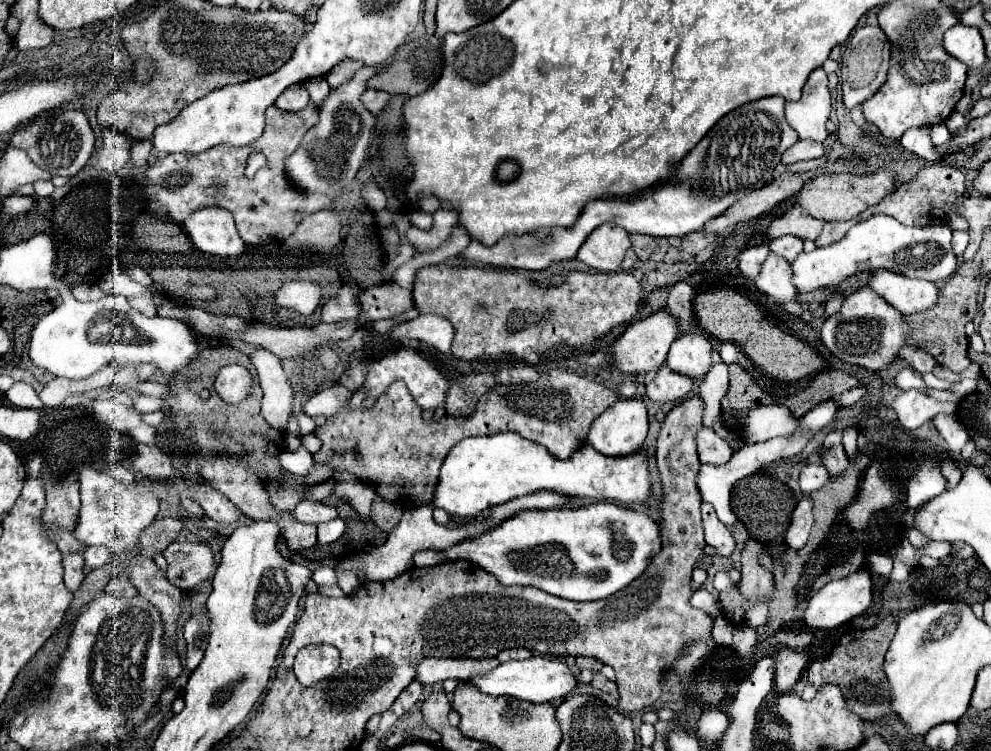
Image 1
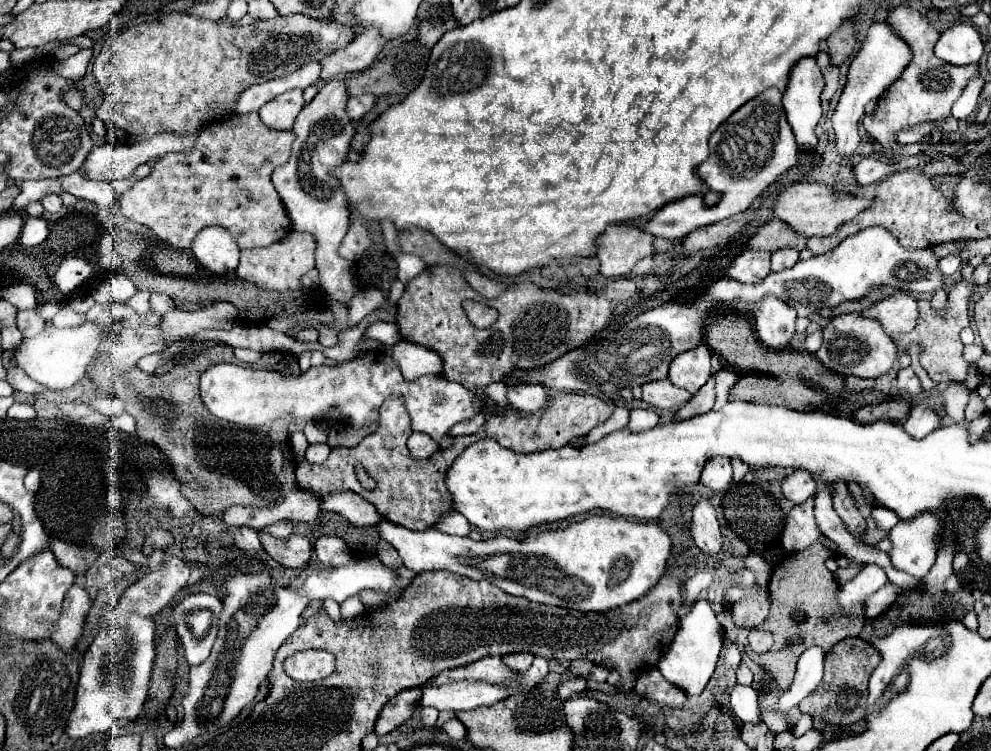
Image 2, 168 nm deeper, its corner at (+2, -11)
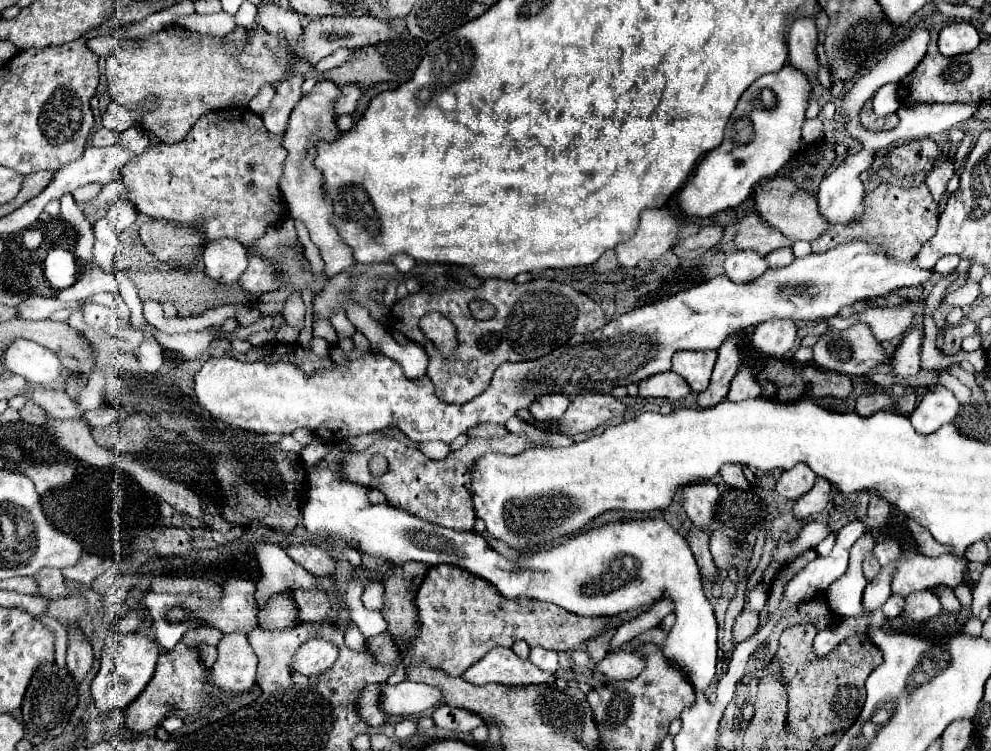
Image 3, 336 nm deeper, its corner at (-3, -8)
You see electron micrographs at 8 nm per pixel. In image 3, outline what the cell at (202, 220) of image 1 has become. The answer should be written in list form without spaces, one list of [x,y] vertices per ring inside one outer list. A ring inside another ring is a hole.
[[[231,238],[207,242],[203,248],[203,266],[219,282],[237,282],[247,268],[247,248]]]

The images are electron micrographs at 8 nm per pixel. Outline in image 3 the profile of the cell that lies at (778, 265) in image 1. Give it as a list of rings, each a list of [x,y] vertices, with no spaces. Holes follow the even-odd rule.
[[[767,320],[765,324],[755,326],[755,332],[751,336],[751,348],[761,356],[783,358],[793,348],[795,338],[797,338],[797,320]]]

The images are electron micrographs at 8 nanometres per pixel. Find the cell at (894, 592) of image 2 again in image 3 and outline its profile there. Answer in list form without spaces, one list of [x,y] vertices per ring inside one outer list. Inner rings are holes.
[[[913,552],[911,558],[903,560],[893,578],[893,594],[909,596],[917,590],[929,590],[939,584],[947,584],[955,588],[965,580],[967,560],[955,560],[951,554],[941,554],[937,558],[929,558]]]

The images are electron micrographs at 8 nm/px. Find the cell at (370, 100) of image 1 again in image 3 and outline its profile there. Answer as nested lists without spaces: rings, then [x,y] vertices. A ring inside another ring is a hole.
[[[355,84],[343,86],[343,88],[341,88],[341,96],[339,96],[339,100],[335,102],[335,112],[337,112],[337,114],[353,114],[361,96],[363,96],[363,90],[357,88]]]

